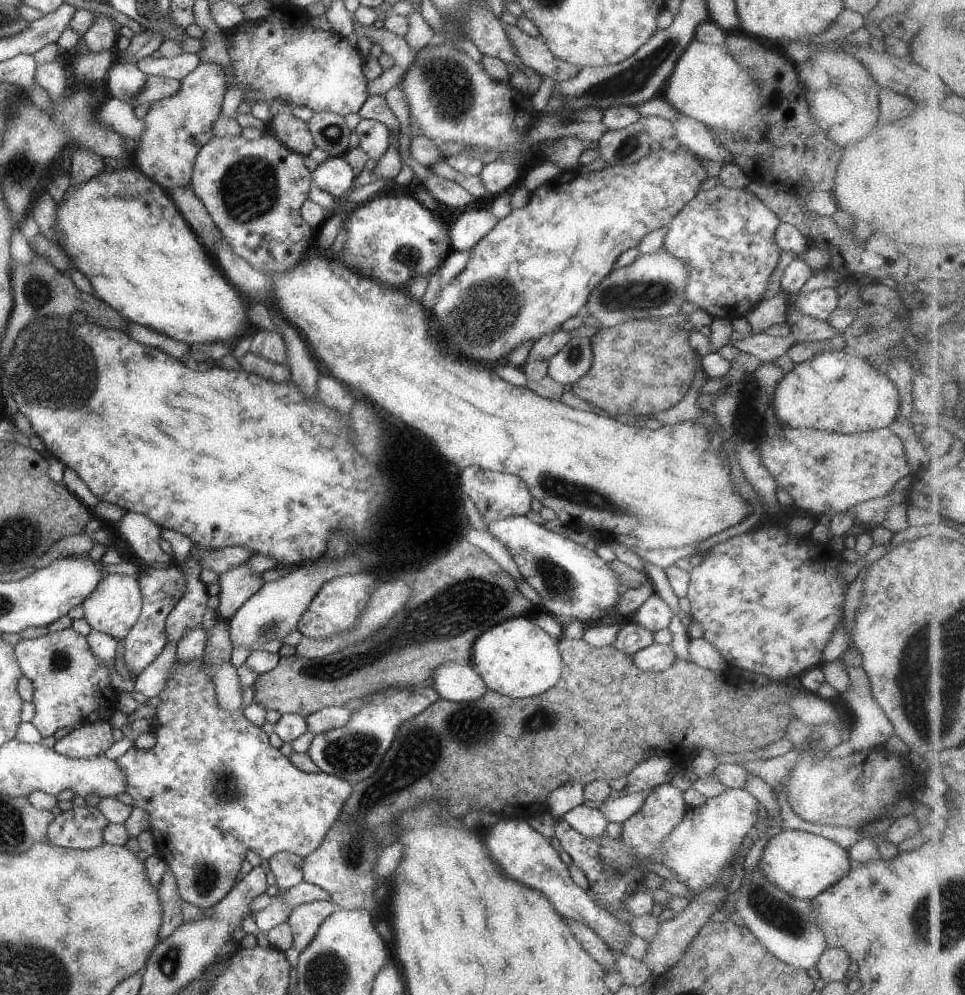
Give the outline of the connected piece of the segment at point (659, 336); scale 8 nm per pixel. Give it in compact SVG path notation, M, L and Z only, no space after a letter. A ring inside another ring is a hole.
M649 318L634 319L618 323L613 327L604 327L591 336L594 360L590 370L573 383L574 393L582 400L590 402L598 409L610 412L612 416L629 415L641 418L662 412L691 394L690 386L702 362L696 360L696 351L688 342L690 331L678 326L661 323Z

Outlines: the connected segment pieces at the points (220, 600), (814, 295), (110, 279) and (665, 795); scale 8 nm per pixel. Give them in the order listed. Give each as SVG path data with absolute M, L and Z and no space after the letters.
M248 562L219 574L221 587L218 598L213 602L217 615L229 619L238 608L264 586L262 574L252 570Z
M826 287L819 291L808 292L808 294L796 294L794 308L806 316L827 321L828 317L836 308L840 298L836 287Z
M128 166L123 169L106 168L101 174L97 174L87 182L70 186L65 192L62 202L56 206L56 224L54 224L54 230L56 230L56 238L58 238L56 243L66 252L75 268L80 270L90 280L94 294L100 300L106 302L108 306L114 308L116 312L122 314L129 322L147 326L189 345L194 344L196 348L198 344L208 344L208 342L237 343L244 334L253 331L246 308L244 308L242 296L232 286L232 283L221 269L212 266L212 262L208 260L209 252L199 241L198 235L183 217L183 214L169 196L168 191L165 191L163 186L160 186L156 181L147 177L137 167Z
M670 782L652 788L642 808L623 823L623 830L617 839L602 834L590 840L576 832L563 818L555 820L554 836L572 857L573 863L586 874L588 888L593 892L596 903L608 912L626 910L624 902L640 892L640 886L644 885L644 872L650 872L647 862L662 862L662 840L668 838L672 828L676 828L684 820L689 809L682 793L682 790L672 786Z

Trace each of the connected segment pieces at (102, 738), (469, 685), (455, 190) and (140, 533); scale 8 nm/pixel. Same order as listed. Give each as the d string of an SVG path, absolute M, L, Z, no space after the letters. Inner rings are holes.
M95 720L94 722L86 723L82 728L72 729L72 732L67 736L56 741L52 750L71 759L89 759L90 757L99 757L100 754L104 754L114 744L114 741L113 728L110 723Z
M444 662L432 674L432 688L440 699L470 702L486 694L488 689L482 677L473 670L471 664Z
M436 174L428 176L428 180L424 182L424 188L434 196L440 204L446 204L448 208L457 208L463 211L464 206L475 202L475 198L467 191L445 178L440 178Z
M125 512L115 530L132 546L134 554L147 562L149 566L167 566L173 564L174 557L160 547L161 528L150 518L135 512Z

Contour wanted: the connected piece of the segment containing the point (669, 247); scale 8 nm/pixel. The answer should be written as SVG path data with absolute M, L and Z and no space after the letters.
M721 184L698 191L698 194L682 207L682 210L667 224L666 236L661 248L688 266L688 284L684 288L686 301L716 318L736 320L744 317L763 298L768 280L778 264L782 249L775 232L780 224L778 216L756 194L744 189L731 189Z

